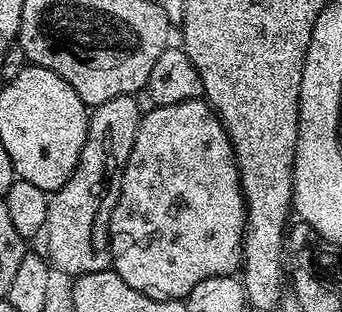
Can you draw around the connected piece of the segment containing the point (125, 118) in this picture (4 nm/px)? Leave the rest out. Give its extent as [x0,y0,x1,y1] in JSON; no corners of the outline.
[42,95,141,278]

